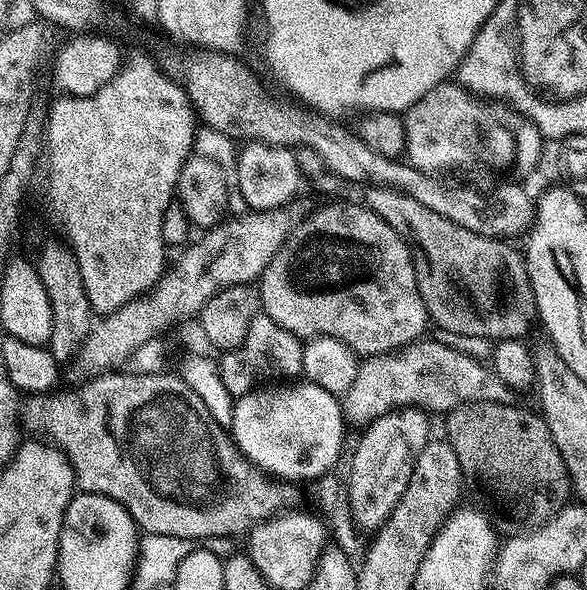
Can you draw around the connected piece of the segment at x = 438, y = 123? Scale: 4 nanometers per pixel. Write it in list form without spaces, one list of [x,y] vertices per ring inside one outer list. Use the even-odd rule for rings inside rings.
[[[448,79],[443,84],[433,87],[429,95],[417,99],[413,107],[409,107],[403,117],[403,126],[405,127],[405,139],[407,143],[406,160],[414,169],[420,169],[426,173],[436,175],[442,174],[443,169],[455,169],[458,165],[467,165],[475,157],[475,152],[480,152],[481,142],[485,137],[485,128],[483,129],[483,120],[487,117],[488,102],[484,98],[476,97],[468,89]]]

